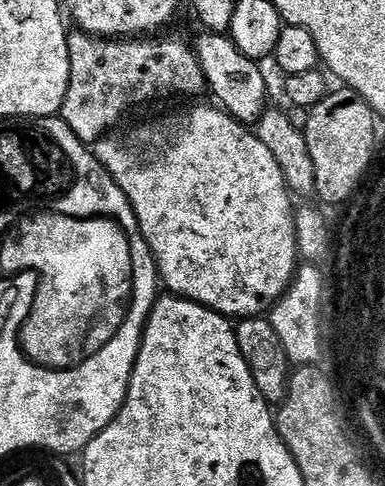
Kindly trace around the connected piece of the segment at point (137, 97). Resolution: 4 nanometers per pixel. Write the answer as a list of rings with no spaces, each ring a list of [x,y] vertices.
[[[78,30],[68,35],[69,78],[65,102],[61,105],[61,118],[78,140],[98,141],[116,127],[114,124],[122,118],[123,112],[129,111],[134,104],[143,104],[146,100],[163,100],[166,96],[199,96],[205,92],[207,79],[195,56],[194,47],[190,43],[186,44],[179,36],[163,35],[154,38],[104,38]]]

